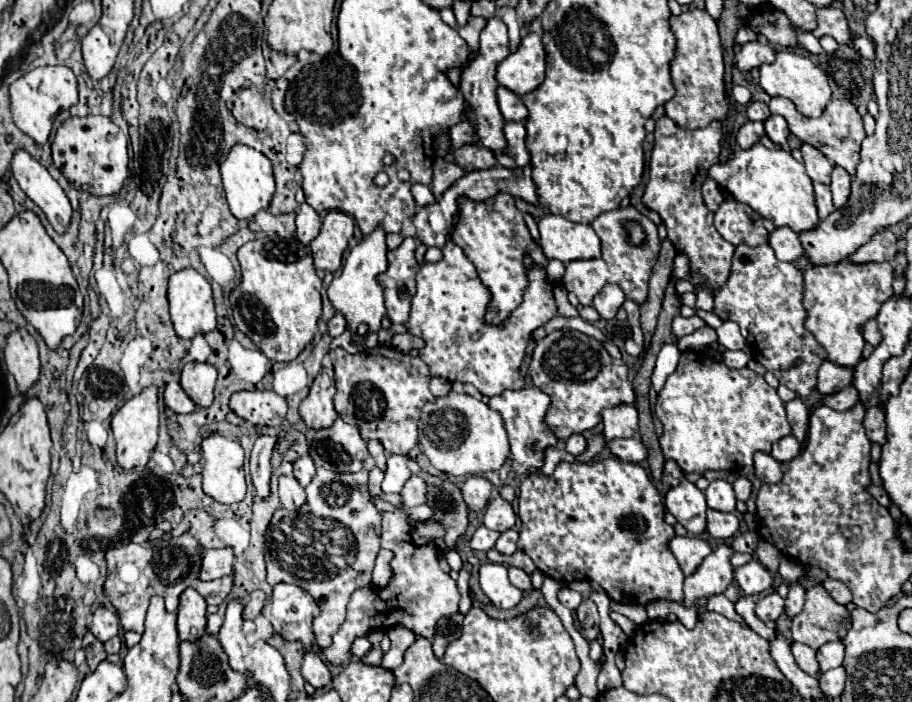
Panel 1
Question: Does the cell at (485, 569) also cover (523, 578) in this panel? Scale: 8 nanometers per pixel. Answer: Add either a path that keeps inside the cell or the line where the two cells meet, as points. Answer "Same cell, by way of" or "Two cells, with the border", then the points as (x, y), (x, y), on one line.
Two cells, with the border (507, 567), (510, 582), (512, 582), (512, 584), (516, 586), (516, 588), (520, 588), (520, 590), (524, 591)

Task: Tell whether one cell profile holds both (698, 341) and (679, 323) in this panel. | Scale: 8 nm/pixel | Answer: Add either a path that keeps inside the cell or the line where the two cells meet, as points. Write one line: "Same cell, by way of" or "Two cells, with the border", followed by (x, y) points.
Two cells, with the border (678, 338), (681, 338), (682, 336), (687, 336), (688, 334), (693, 334), (694, 332), (697, 332), (698, 330), (705, 328), (707, 325)

